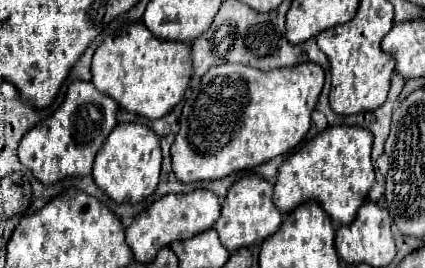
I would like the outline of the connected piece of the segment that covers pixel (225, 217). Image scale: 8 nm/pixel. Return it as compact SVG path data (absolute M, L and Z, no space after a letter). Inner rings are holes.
M246 176L234 182L232 188L228 190L226 202L222 206L222 216L214 224L214 230L218 232L222 246L228 252L234 252L254 244L256 240L272 236L280 228L280 224L282 224L282 214L272 202L272 184L262 176Z

